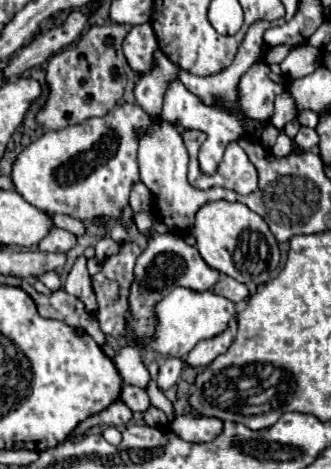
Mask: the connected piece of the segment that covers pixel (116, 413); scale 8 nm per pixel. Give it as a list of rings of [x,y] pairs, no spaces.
[[[116,401],[116,403],[112,403],[108,409],[92,415],[92,417],[88,417],[84,423],[80,423],[72,435],[84,433],[84,431],[88,431],[88,429],[92,429],[92,427],[96,427],[96,425],[124,427],[124,425],[128,425],[130,421],[132,421],[132,411],[128,409],[128,405],[124,405],[122,401]]]

